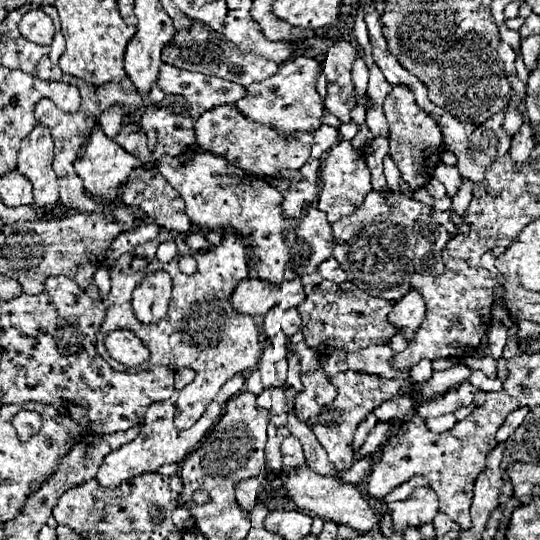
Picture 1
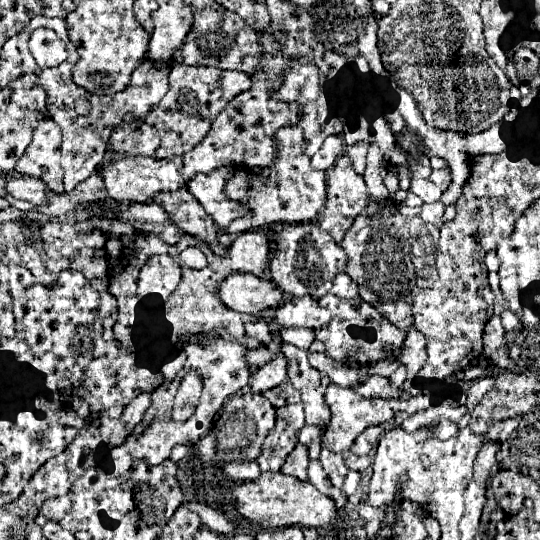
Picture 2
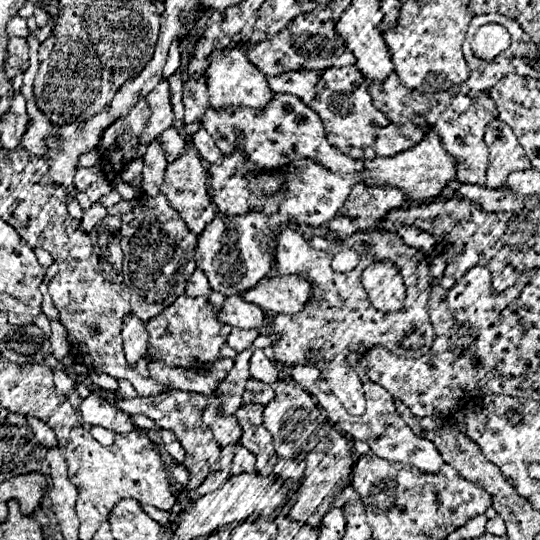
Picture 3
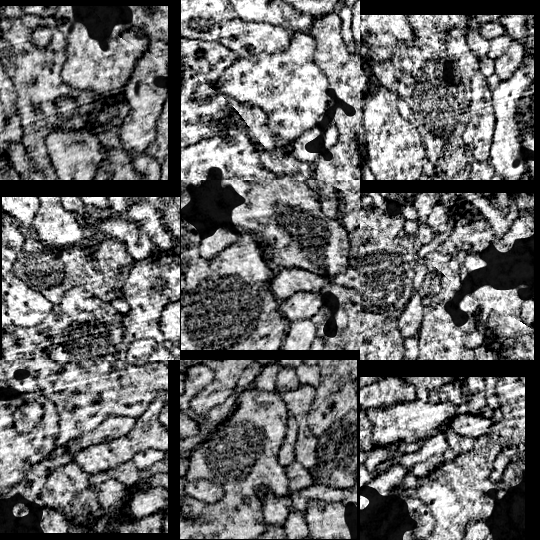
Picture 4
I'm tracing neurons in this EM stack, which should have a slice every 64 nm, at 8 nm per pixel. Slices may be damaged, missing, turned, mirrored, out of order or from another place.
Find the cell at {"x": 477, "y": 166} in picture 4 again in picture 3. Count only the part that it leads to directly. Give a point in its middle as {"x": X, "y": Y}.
{"x": 11, "y": 130}

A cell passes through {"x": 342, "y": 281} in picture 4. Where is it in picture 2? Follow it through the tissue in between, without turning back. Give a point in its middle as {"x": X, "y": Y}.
{"x": 344, "y": 288}

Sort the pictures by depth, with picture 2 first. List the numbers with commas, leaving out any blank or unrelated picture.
2, 3, 1, 4

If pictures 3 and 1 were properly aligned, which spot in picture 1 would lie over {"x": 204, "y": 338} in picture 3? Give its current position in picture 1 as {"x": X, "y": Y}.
{"x": 326, "y": 319}

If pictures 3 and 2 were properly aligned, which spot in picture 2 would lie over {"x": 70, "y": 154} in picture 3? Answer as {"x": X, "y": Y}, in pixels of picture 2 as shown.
{"x": 458, "y": 155}

